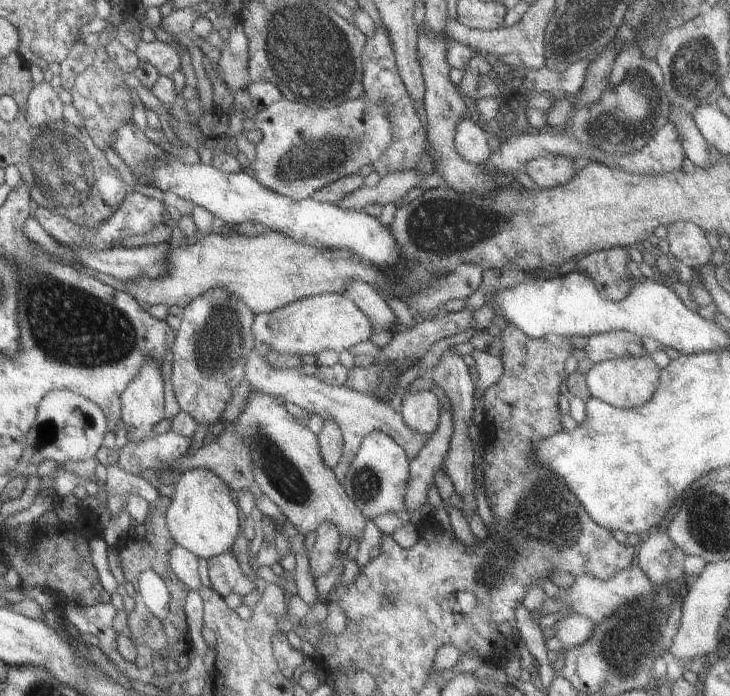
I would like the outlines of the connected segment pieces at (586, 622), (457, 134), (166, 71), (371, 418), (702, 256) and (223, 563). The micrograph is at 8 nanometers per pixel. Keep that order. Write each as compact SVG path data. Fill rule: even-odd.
M569 615L567 618L558 620L552 625L554 638L566 646L580 646L584 644L590 636L594 636L594 626L596 622L590 618L584 618L580 615Z
M462 118L454 131L454 148L466 162L479 165L491 154L488 137L479 124L470 118Z
M154 40L145 43L144 41L136 47L136 56L143 62L148 62L158 70L162 76L172 77L176 70L180 70L180 52L172 48L170 42Z
M254 349L246 356L246 370L244 380L250 386L261 390L262 392L271 394L274 398L280 398L285 404L290 402L307 410L310 413L319 414L324 419L334 418L343 438L342 456L338 461L338 466L334 468L336 480L340 484L344 484L348 467L352 464L352 459L356 456L360 444L366 440L366 436L374 430L386 432L400 448L404 449L407 457L414 460L418 456L419 450L430 440L431 436L420 436L412 430L408 430L408 426L404 424L402 415L392 408L388 402L380 402L380 399L366 394L358 394L354 390L348 390L341 386L330 386L324 380L316 378L315 375L306 376L302 374L302 370L298 368L272 368L266 357L256 354Z
M688 221L673 222L667 228L665 242L669 244L669 252L676 260L694 270L705 264L708 248L702 228Z
M232 550L212 556L207 563L210 587L223 597L234 593L242 598L256 588L256 582L245 576Z

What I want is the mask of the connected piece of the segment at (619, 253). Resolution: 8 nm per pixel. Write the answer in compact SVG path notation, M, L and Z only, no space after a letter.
M614 247L586 254L575 264L575 270L592 278L604 298L618 302L628 296L632 286L627 267L630 260L627 248Z

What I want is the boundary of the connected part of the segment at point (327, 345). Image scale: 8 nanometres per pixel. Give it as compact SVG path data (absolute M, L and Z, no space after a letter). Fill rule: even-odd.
M324 293L304 298L301 301L290 302L272 312L256 315L252 323L252 336L256 342L265 344L278 354L290 356L316 356L323 350L341 352L372 336L374 326L370 318L356 306L346 295Z

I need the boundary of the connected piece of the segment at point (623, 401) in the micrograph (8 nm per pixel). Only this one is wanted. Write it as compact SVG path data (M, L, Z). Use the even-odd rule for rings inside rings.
M650 354L646 356L624 356L594 363L594 366L583 374L587 388L592 397L615 406L632 410L646 404L652 398L659 379L659 368Z

